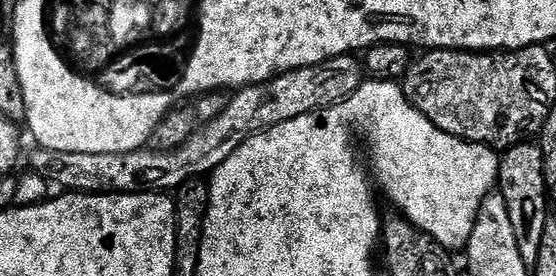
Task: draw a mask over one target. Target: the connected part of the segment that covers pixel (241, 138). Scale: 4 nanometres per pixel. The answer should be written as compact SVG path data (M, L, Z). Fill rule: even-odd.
M355 55L330 57L328 61L322 61L309 67L294 69L288 73L281 73L277 77L270 77L260 85L246 86L234 94L231 102L217 119L196 128L195 134L181 147L173 151L157 151L150 147L134 149L133 151L53 151L42 147L35 147L31 153L30 168L40 173L42 177L60 185L60 190L68 193L161 193L178 190L187 181L194 181L204 175L214 173L216 167L225 163L241 143L245 143L253 135L263 133L266 129L277 127L281 123L289 123L289 119L297 119L297 115L316 113L319 109L330 109L339 101L344 101L349 95L353 95L365 80L365 70L360 58Z

